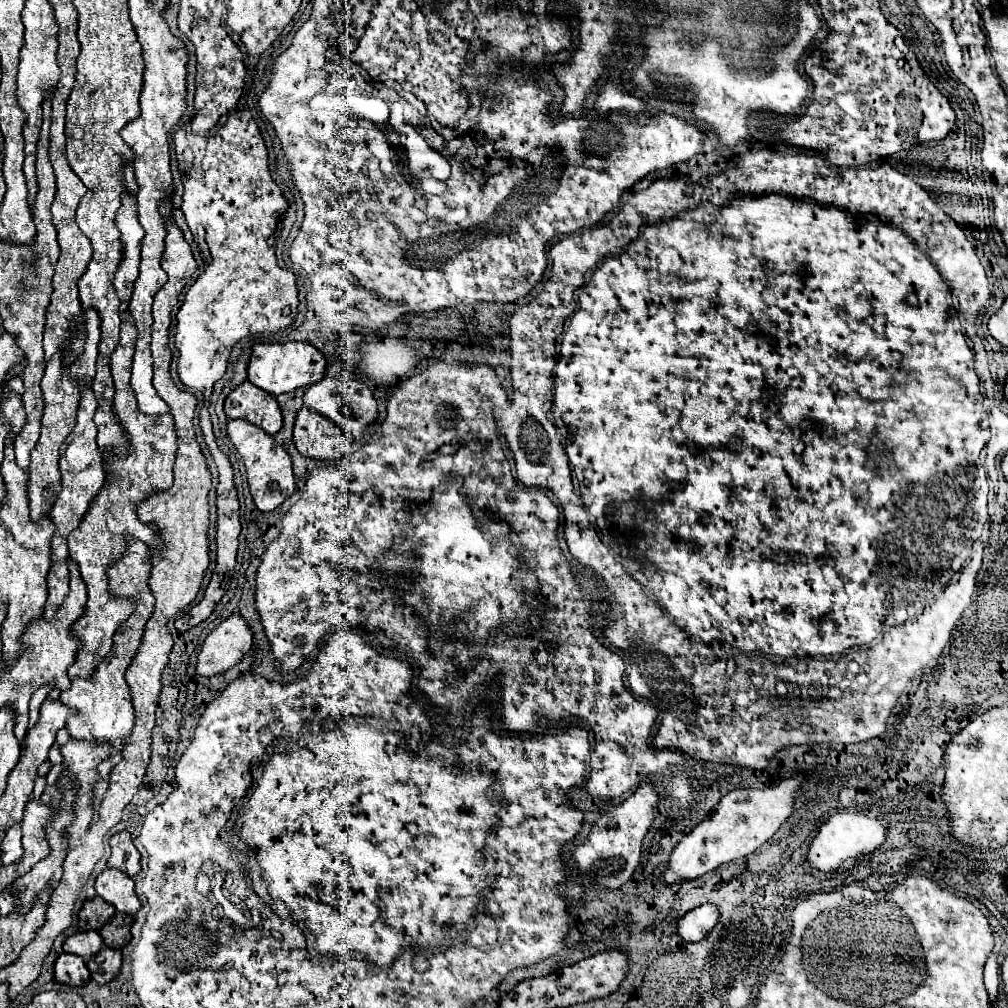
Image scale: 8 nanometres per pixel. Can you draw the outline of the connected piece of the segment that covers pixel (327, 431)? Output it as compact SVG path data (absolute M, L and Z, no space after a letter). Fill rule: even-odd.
M300 408L294 422L294 444L302 456L308 458L326 458L334 460L340 456L352 454L352 438L338 428L338 424L330 424L326 416Z

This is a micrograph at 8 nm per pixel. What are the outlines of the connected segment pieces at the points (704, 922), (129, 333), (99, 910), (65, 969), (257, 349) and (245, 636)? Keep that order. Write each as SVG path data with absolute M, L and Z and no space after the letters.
M698 906L678 920L678 936L684 942L700 942L718 922L714 906Z
M130 194L122 196L122 206L130 206L124 210L124 216L116 216L116 226L122 232L122 244L124 244L124 262L120 264L120 270L114 278L114 288L120 298L120 342L112 356L112 378L116 386L114 396L114 412L120 418L122 426L130 434L130 452L126 458L112 458L104 454L104 464L110 470L116 470L118 476L108 476L102 492L94 498L94 504L90 506L90 512L84 516L78 532L70 534L70 558L78 564L82 580L88 588L88 604L86 612L80 620L74 624L74 632L82 638L82 648L78 650L78 660L68 668L68 676L72 678L90 678L106 652L112 648L112 636L118 630L118 626L134 612L136 600L128 596L114 596L108 590L108 574L106 570L114 566L124 554L126 554L126 536L140 538L150 550L158 550L158 546L164 544L164 540L158 536L158 528L154 524L146 524L138 518L138 504L146 500L152 494L166 492L174 480L174 460L176 460L176 430L172 416L146 416L138 412L134 390L130 386L130 368L132 368L132 352L136 344L136 328L134 320L128 312L128 302L132 296L132 284L138 278L138 264L140 264L140 240L144 236L142 226L136 220L136 198Z
M94 896L84 902L84 906L78 914L78 928L80 930L98 930L112 918L114 912L116 912L116 908L112 904L108 904L100 896Z
M60 954L56 960L56 980L70 986L86 986L90 982L90 970L80 956Z
M286 342L286 344L256 344L252 348L252 356L248 362L248 380L266 390L272 396L292 392L296 388L304 388L316 384L324 376L326 360L320 350L316 350L308 342Z
M232 614L222 624L218 624L202 644L198 654L196 674L198 676L216 676L236 666L242 656L252 646L252 632L246 622Z

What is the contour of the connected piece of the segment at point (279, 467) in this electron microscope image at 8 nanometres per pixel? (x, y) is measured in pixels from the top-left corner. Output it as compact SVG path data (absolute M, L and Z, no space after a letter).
M230 420L228 422L228 438L232 440L232 444L236 446L236 450L244 458L250 492L252 492L254 504L256 504L256 508L260 512L274 510L276 506L280 506L286 500L286 496L294 494L296 486L294 486L294 476L292 476L290 454L270 434L262 432L262 428L254 426L250 422Z

